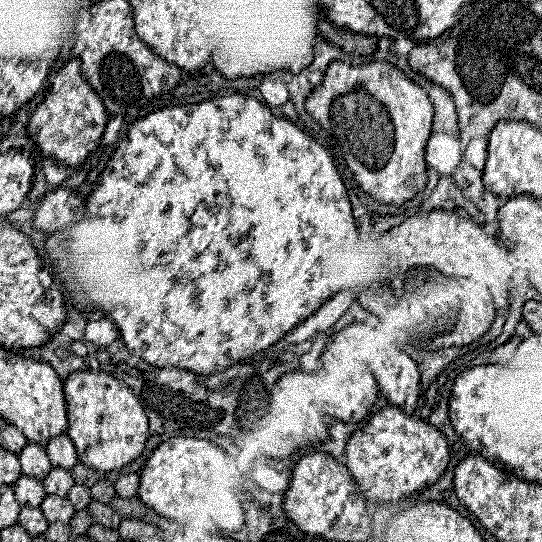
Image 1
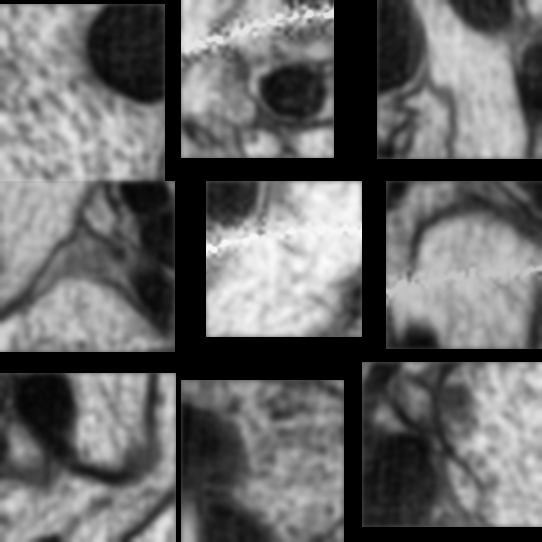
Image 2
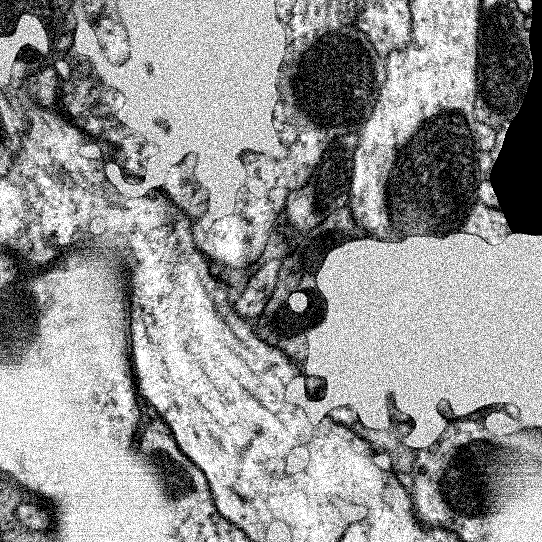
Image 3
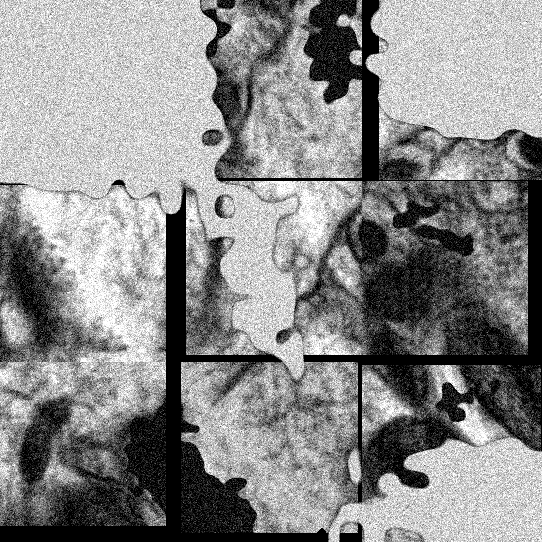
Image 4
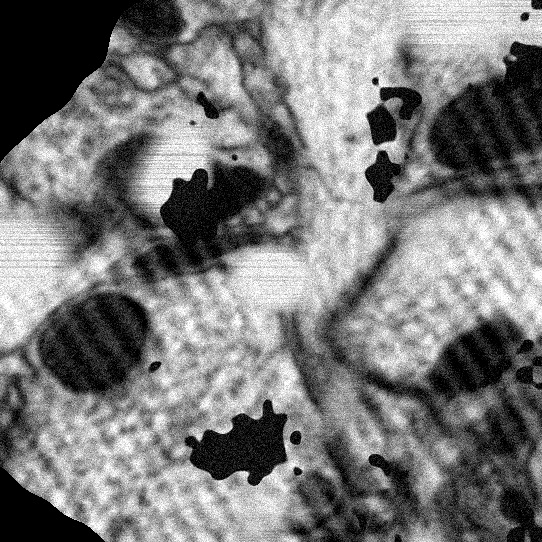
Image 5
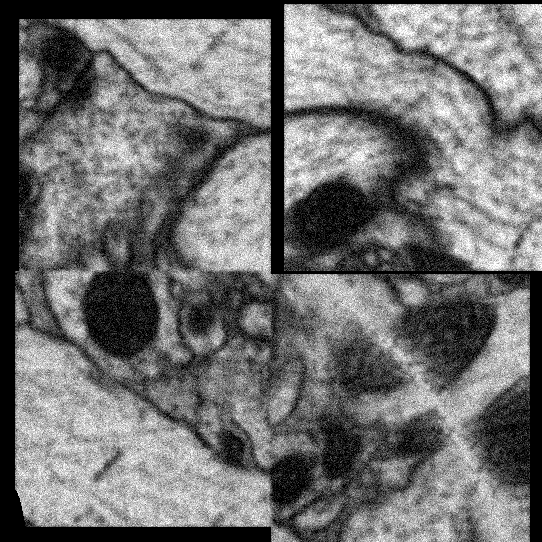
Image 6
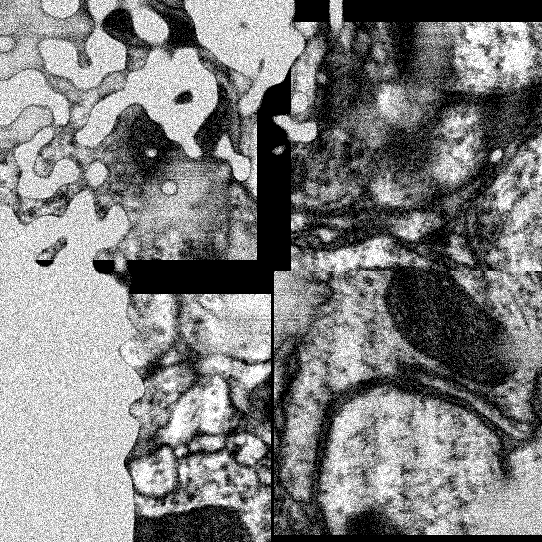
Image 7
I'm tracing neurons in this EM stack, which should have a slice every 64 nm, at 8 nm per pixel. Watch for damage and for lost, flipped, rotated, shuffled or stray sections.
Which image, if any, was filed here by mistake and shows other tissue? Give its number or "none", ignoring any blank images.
1

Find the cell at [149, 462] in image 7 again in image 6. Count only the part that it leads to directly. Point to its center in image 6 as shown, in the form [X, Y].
[273, 404]

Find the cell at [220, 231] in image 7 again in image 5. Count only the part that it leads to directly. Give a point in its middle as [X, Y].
[8, 416]

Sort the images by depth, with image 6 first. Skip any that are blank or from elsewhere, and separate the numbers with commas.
6, 3, 4, 2, 5, 7

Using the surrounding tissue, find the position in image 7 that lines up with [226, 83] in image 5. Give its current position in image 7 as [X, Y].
[185, 427]

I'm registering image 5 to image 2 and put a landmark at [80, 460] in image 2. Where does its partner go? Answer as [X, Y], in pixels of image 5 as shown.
[416, 380]

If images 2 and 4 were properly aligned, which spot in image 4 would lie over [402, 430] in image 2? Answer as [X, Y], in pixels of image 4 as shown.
[78, 480]

